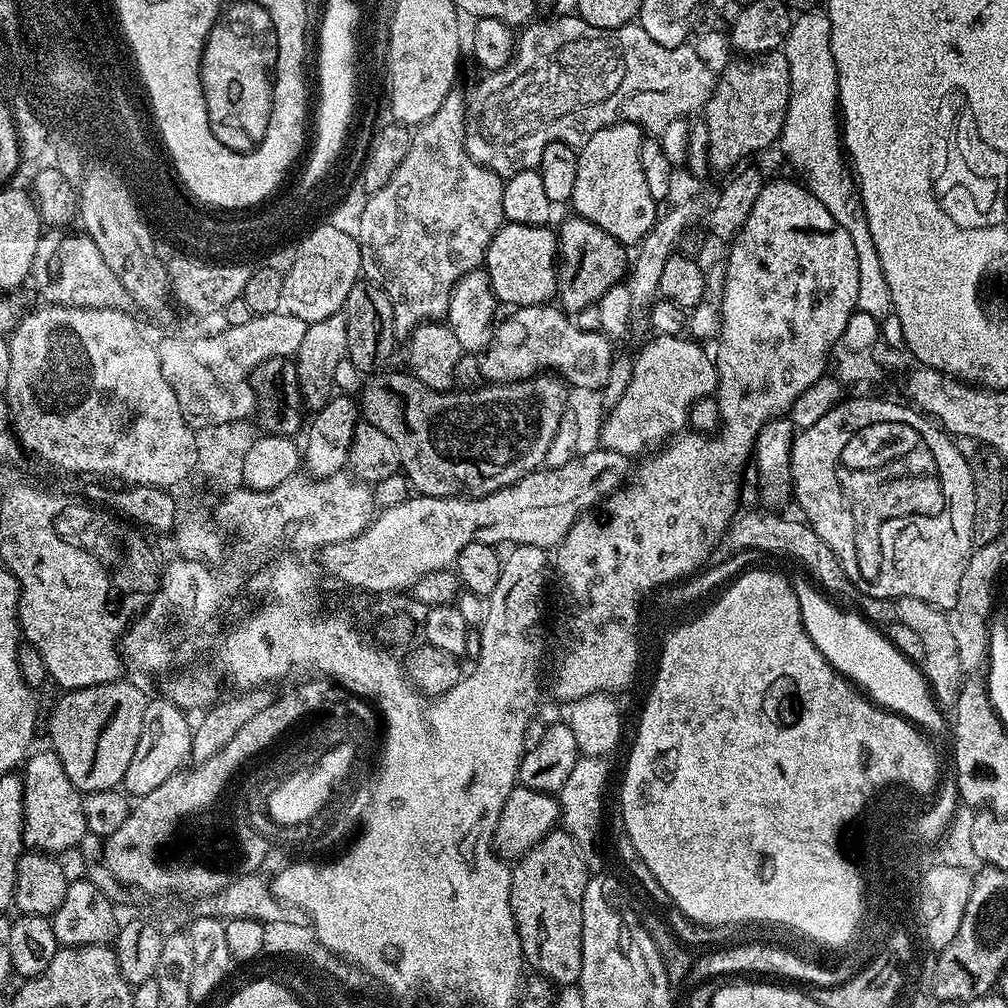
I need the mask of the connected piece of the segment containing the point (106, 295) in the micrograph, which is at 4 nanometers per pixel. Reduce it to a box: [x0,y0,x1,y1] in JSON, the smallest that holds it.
[30,228,133,312]

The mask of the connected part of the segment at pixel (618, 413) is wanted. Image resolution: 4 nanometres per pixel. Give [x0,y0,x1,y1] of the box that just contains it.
[599,335,716,458]

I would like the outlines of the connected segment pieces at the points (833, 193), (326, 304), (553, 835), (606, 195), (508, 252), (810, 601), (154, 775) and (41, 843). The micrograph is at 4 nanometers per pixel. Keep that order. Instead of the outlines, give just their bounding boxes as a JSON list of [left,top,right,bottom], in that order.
[[778,10,893,322],[278,224,362,324],[512,830,590,986],[571,120,658,246],[483,223,558,309],[794,579,945,734],[123,698,193,798],[22,750,88,854]]

